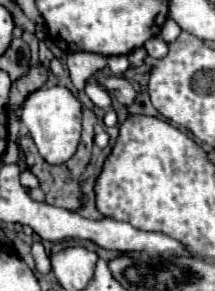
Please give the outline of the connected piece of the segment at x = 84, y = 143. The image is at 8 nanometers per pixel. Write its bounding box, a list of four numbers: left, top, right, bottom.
[18,109,96,211]

